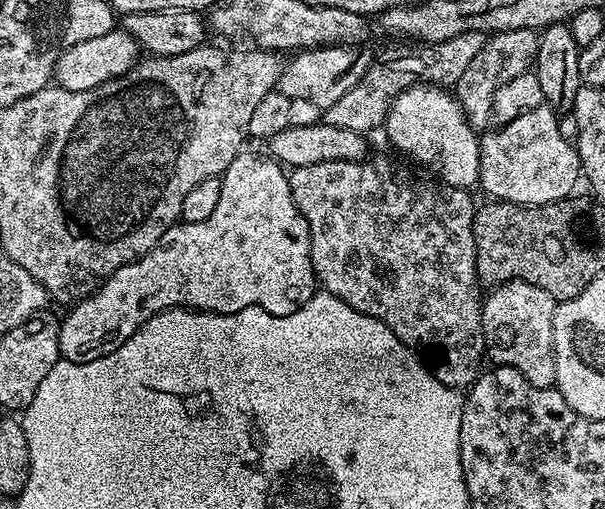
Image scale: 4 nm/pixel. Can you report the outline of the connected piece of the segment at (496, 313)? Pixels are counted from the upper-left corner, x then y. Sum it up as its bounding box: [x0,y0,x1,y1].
[482,281,556,388]

